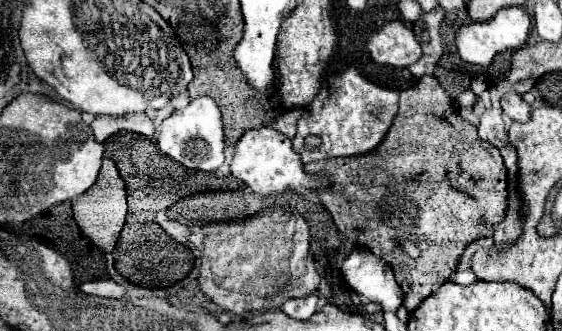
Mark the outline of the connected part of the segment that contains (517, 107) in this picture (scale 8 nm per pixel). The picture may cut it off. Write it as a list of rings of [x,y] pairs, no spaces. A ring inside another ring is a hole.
[[[506,93],[500,99],[500,105],[502,105],[502,111],[514,121],[526,123],[530,119],[530,105],[522,99],[520,93]]]

